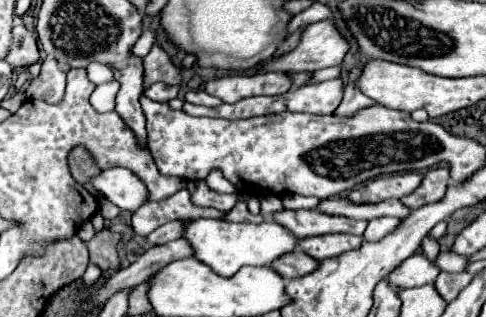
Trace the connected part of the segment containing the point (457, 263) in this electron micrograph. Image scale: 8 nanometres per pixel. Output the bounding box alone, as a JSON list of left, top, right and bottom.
[436,252,468,272]

